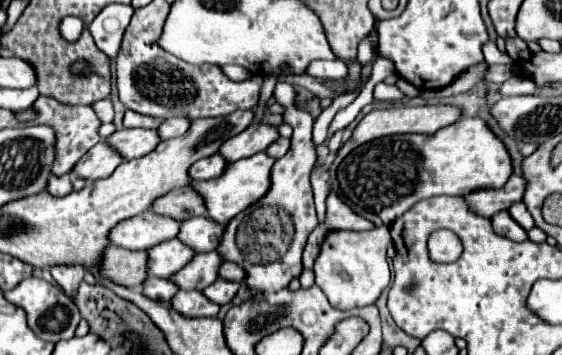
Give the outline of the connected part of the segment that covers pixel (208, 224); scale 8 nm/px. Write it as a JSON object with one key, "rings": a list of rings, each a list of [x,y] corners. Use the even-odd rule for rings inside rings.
{"rings":[[[191,217],[181,223],[181,231],[177,239],[183,239],[189,247],[195,247],[197,253],[217,249],[223,237],[225,225],[215,223],[209,217]]]}

